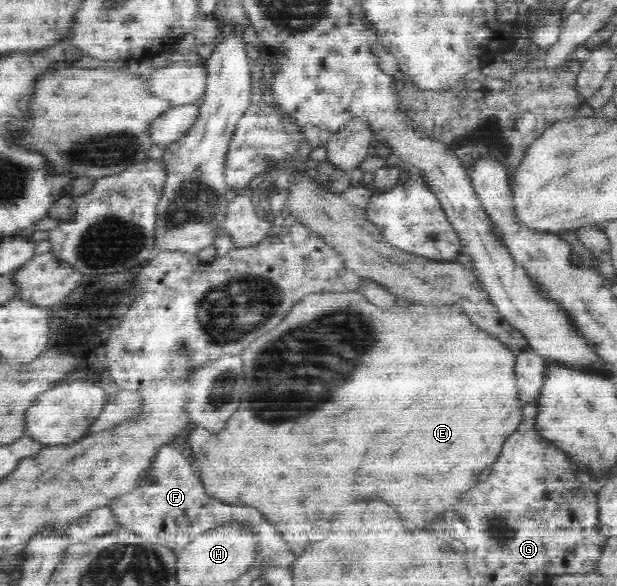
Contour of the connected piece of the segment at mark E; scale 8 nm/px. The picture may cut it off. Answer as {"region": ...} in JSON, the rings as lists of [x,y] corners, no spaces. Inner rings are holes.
{"region":[[[357,290],[311,292],[301,296],[281,318],[279,326],[275,327],[269,334],[258,336],[255,342],[251,342],[241,352],[242,361],[247,366],[245,376],[248,385],[242,394],[243,406],[239,405],[239,412],[235,413],[233,419],[218,433],[194,426],[188,434],[188,442],[198,466],[197,471],[206,486],[206,492],[225,502],[251,504],[269,522],[277,526],[283,540],[291,548],[295,547],[295,551],[302,552],[311,542],[319,542],[319,538],[327,538],[327,534],[331,534],[331,522],[335,522],[335,518],[339,518],[339,514],[343,514],[343,510],[347,510],[351,502],[359,502],[359,498],[387,500],[399,510],[401,518],[407,522],[409,528],[423,528],[425,522],[433,520],[447,506],[455,504],[457,498],[471,488],[467,486],[471,484],[471,476],[475,476],[485,466],[492,465],[500,457],[507,439],[523,424],[524,418],[521,412],[523,404],[521,404],[521,392],[519,392],[517,376],[515,376],[515,364],[517,364],[519,354],[511,350],[511,346],[497,340],[495,336],[481,330],[479,326],[475,326],[471,318],[463,312],[463,307],[457,304],[425,306],[417,302],[405,308],[403,306],[381,308],[369,302],[365,295]],[[317,512],[321,512],[321,516],[327,514],[327,522],[315,522],[311,530],[303,530],[303,520],[307,520],[309,516]]]}

